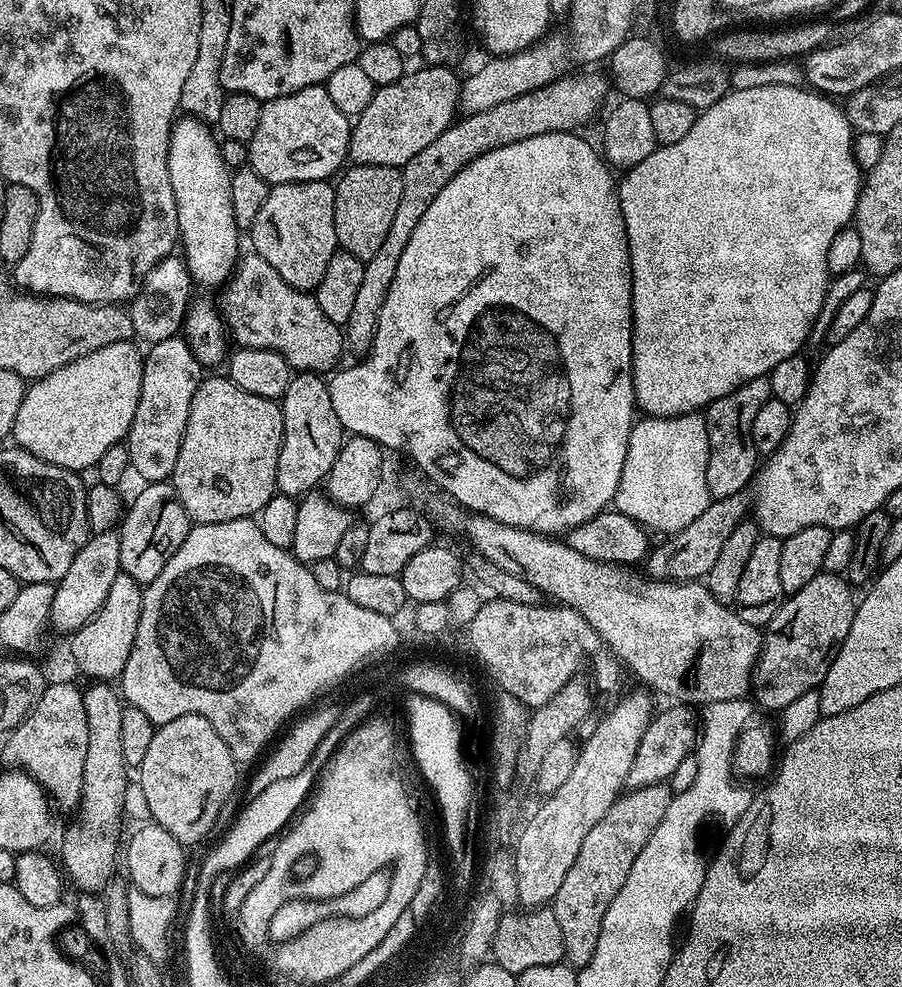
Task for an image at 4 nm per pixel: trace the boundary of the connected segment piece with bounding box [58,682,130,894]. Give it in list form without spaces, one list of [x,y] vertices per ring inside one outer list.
[[[92,682],[89,685],[83,689],[86,731],[90,735],[86,742],[86,762],[82,762],[80,803],[74,812],[76,817],[69,822],[60,840],[58,860],[63,875],[72,879],[74,887],[100,894],[116,871],[114,854],[122,844],[120,819],[124,816],[130,769],[122,755],[122,710],[125,705],[111,683]]]

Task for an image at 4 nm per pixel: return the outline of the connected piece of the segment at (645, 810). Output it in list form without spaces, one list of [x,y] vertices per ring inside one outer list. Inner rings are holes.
[[[667,783],[642,785],[625,791],[614,806],[606,810],[602,822],[586,834],[582,850],[578,850],[578,858],[574,858],[574,866],[566,870],[566,879],[550,902],[554,918],[558,918],[558,927],[562,929],[564,960],[571,967],[585,968],[590,958],[594,958],[594,946],[598,946],[598,934],[602,934],[602,918],[606,918],[614,894],[622,890],[622,882],[626,882],[634,858],[642,854],[642,846],[646,846],[650,834],[654,834],[658,822],[662,822],[662,814],[666,814],[666,806],[670,806],[673,795]]]

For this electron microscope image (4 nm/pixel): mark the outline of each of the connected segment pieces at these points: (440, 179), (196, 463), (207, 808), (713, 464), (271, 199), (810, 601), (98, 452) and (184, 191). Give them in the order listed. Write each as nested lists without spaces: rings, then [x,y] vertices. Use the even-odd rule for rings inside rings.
[[[584,70],[581,76],[569,74],[559,80],[550,82],[530,94],[522,94],[518,98],[510,98],[510,102],[498,102],[490,110],[473,112],[457,119],[426,150],[421,150],[406,162],[402,169],[402,198],[398,201],[398,210],[394,214],[394,223],[382,241],[382,250],[374,254],[374,258],[364,261],[362,270],[362,287],[350,313],[350,318],[342,325],[342,335],[347,351],[360,358],[367,357],[372,351],[374,334],[378,330],[378,314],[382,314],[382,302],[386,302],[386,294],[390,294],[390,282],[394,282],[394,274],[398,270],[398,258],[402,258],[402,250],[406,250],[406,242],[410,242],[410,234],[418,222],[422,222],[422,214],[426,214],[426,206],[438,198],[438,190],[458,174],[474,158],[494,150],[498,146],[510,146],[510,142],[522,142],[522,138],[534,138],[534,134],[547,132],[576,132],[583,124],[588,124],[596,116],[596,111],[604,104],[604,95],[610,90],[610,84],[604,81],[596,70]]]
[[[227,375],[212,376],[201,379],[198,390],[194,390],[194,398],[190,402],[190,418],[186,418],[186,430],[182,434],[182,446],[178,450],[178,462],[174,466],[170,483],[176,490],[176,496],[182,502],[189,521],[197,524],[213,524],[214,522],[230,522],[231,520],[247,520],[255,517],[270,502],[272,496],[277,495],[276,471],[278,470],[278,454],[282,450],[282,438],[284,437],[284,415],[280,404],[274,400],[267,400],[258,394],[246,394]]]
[[[182,714],[178,718],[174,718],[174,722],[166,722],[157,727],[154,739],[146,750],[146,758],[142,758],[140,763],[138,775],[140,775],[140,792],[144,795],[144,804],[148,807],[149,814],[152,815],[149,817],[163,829],[175,832],[175,837],[180,844],[191,846],[191,844],[198,843],[199,840],[206,839],[208,831],[215,825],[217,826],[220,818],[216,815],[216,810],[219,809],[220,804],[223,804],[224,797],[232,790],[232,781],[238,778],[238,765],[232,757],[232,751],[226,746],[226,742],[222,742],[222,738],[218,738],[218,730],[214,730],[214,726],[210,726],[210,722],[206,722],[206,718],[202,718],[198,714]]]
[[[759,376],[718,398],[709,404],[703,413],[706,422],[706,434],[710,442],[710,454],[706,462],[706,486],[712,500],[721,500],[731,496],[740,496],[751,485],[758,471],[758,453],[754,446],[754,438],[750,438],[750,430],[754,426],[754,418],[762,406],[772,399],[772,387],[768,376]]]
[[[328,180],[274,184],[252,223],[250,235],[255,255],[266,258],[282,279],[303,292],[312,292],[322,282],[330,258],[338,251],[334,234],[335,197],[335,187]]]
[[[821,570],[817,576],[810,578],[810,582],[806,582],[806,586],[802,586],[802,590],[791,593],[780,605],[772,621],[763,629],[764,645],[760,647],[760,657],[756,660],[756,670],[752,675],[751,691],[759,707],[761,704],[764,708],[783,710],[790,706],[790,702],[798,702],[802,694],[819,689],[842,642],[846,642],[846,634],[850,634],[858,603],[857,597],[852,597],[852,592],[853,585],[843,575]]]
[[[126,340],[114,342],[46,374],[41,380],[31,381],[22,398],[22,406],[18,406],[18,418],[14,418],[11,439],[15,447],[25,448],[30,454],[42,458],[42,462],[69,468],[77,474],[83,473],[83,468],[95,469],[102,454],[106,454],[110,446],[121,443],[134,422],[144,369],[144,356],[139,350],[135,343]]]
[[[180,118],[173,123],[168,143],[168,169],[178,210],[178,244],[181,249],[184,247],[182,256],[191,279],[208,288],[223,285],[241,259],[242,232],[236,226],[234,206],[230,206],[230,169],[224,164],[213,129],[203,120]]]

